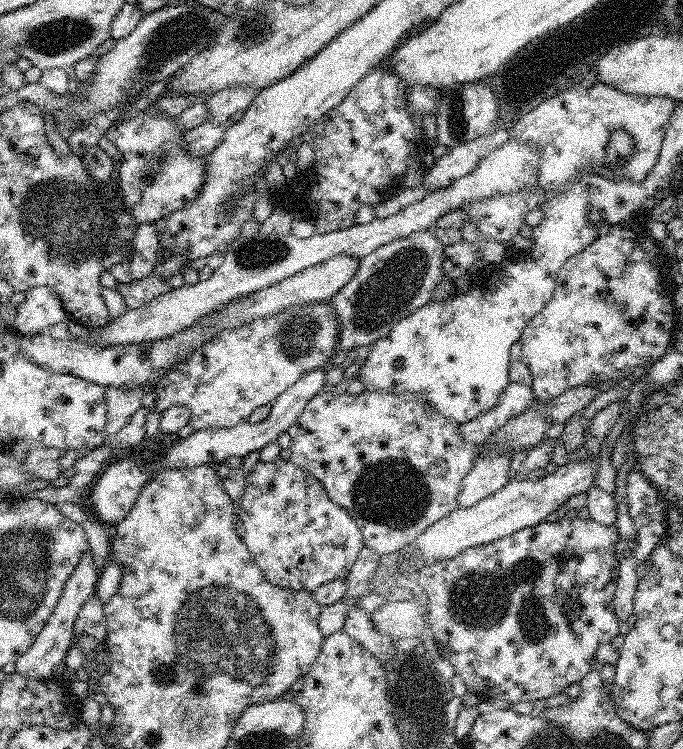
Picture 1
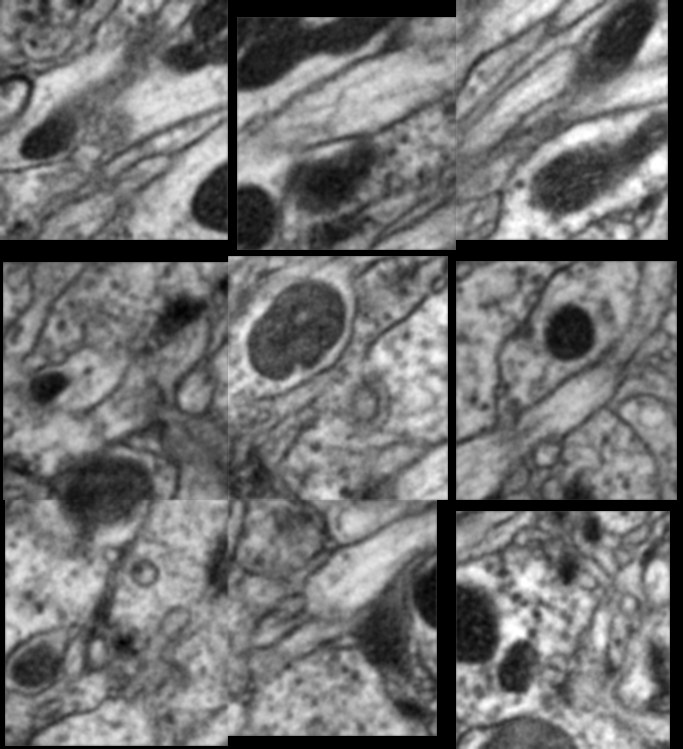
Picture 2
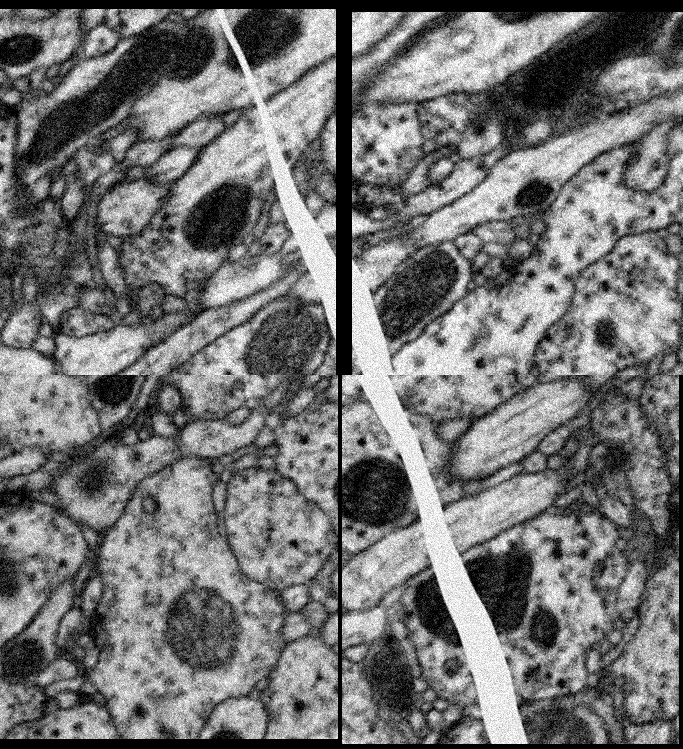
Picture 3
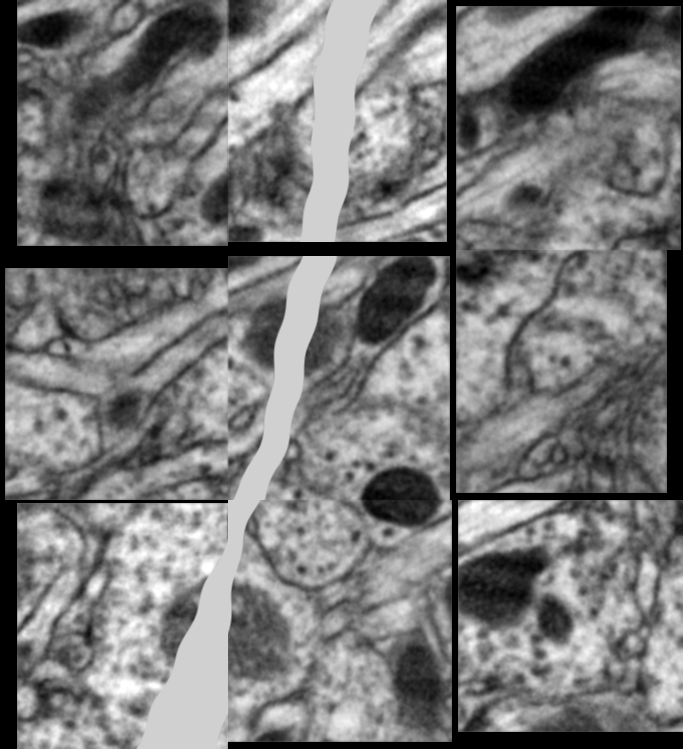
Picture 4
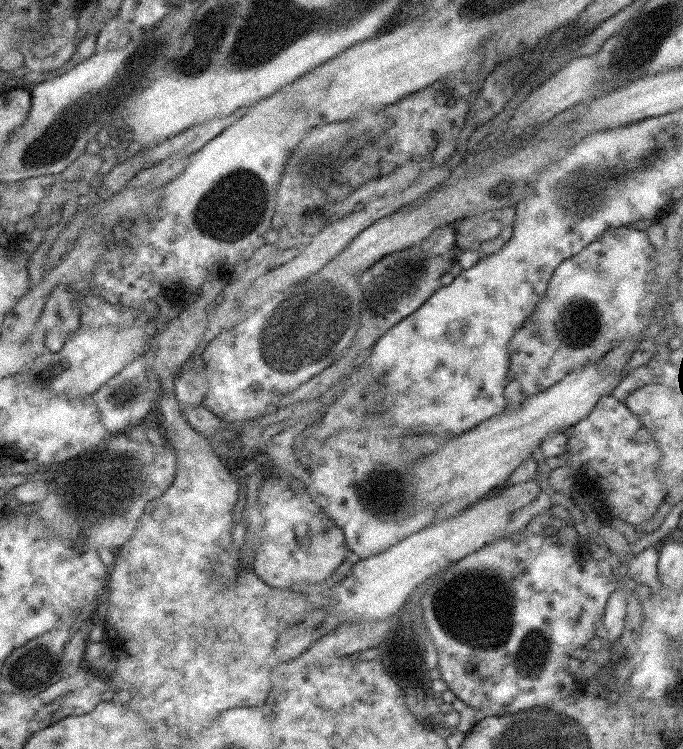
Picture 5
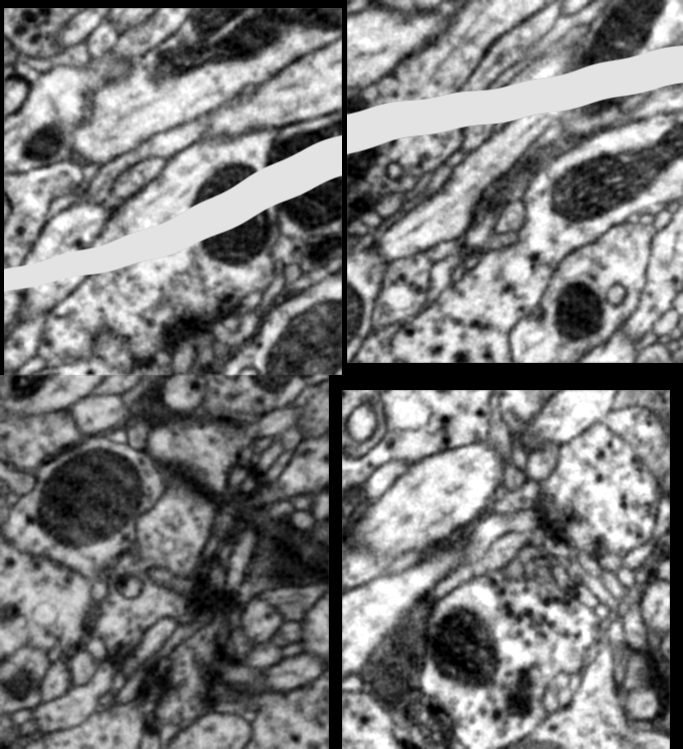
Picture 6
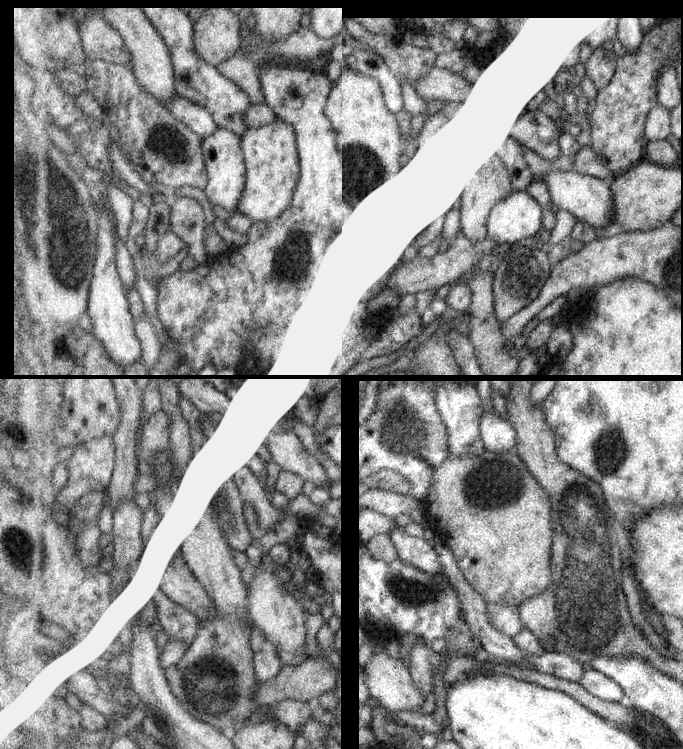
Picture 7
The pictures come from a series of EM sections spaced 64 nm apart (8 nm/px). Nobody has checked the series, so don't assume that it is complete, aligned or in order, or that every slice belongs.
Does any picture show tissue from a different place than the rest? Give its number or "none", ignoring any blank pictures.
7

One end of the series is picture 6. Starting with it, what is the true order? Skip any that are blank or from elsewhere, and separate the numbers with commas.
6, 2, 5, 3, 4, 1

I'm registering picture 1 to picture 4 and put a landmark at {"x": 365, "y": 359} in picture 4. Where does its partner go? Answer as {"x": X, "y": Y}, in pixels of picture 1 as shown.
{"x": 359, "y": 350}

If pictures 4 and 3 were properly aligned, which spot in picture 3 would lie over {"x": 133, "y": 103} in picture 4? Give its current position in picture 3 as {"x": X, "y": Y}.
{"x": 112, "y": 123}

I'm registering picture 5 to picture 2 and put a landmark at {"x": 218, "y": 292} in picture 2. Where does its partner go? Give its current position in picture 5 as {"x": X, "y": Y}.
{"x": 215, "y": 280}

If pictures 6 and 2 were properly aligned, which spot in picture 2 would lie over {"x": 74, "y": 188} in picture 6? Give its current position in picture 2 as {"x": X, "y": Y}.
{"x": 74, "y": 185}

